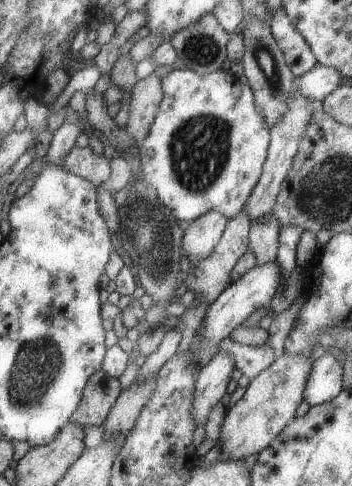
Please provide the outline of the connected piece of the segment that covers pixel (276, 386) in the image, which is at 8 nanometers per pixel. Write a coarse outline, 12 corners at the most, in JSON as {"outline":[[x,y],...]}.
{"outline":[[286,353],[226,410],[223,457],[260,455],[296,420],[312,356]]}

